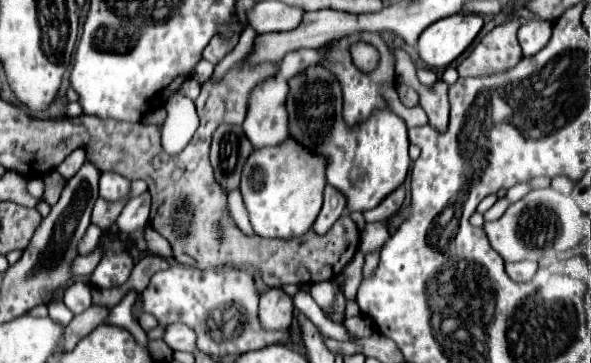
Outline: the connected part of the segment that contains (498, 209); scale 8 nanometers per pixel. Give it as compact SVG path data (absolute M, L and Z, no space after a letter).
M500 198L486 214L484 214L484 218L490 222L490 220L496 220L496 218L500 218L502 214L504 214L504 210L506 210L506 206L510 206L510 202L506 202L504 198Z

